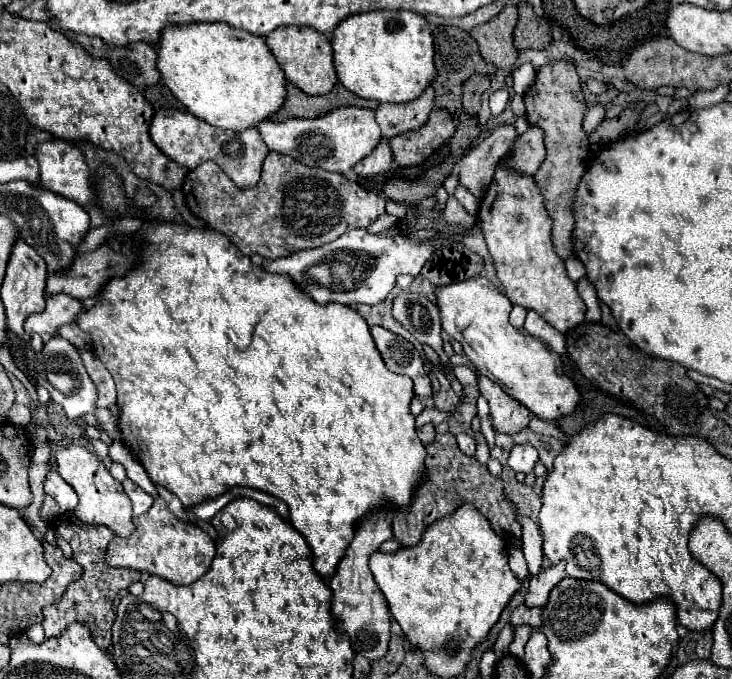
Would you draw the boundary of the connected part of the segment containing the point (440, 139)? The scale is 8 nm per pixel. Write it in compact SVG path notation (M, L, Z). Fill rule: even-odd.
M434 109L428 123L420 131L410 131L390 139L394 161L400 167L414 167L424 163L440 145L444 145L456 131L448 111Z

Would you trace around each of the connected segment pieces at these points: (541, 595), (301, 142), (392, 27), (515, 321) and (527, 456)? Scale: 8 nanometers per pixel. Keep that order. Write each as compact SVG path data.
M564 563L552 565L548 569L542 569L536 577L530 577L530 591L526 595L524 605L528 609L532 609L532 607L544 607L546 601L548 601L548 595L552 591L552 587L558 585L564 577L566 577Z
M340 107L318 119L286 119L280 123L262 121L258 125L258 131L270 151L290 155L304 165L320 167L342 175L352 171L352 167L382 141L374 111L360 107Z
M370 11L346 17L334 29L332 49L334 49L334 67L340 83L348 91L364 99L386 101L386 103L408 103L420 97L436 77L432 27L424 15L416 15L414 11Z
M514 305L512 311L510 311L510 325L516 327L516 329L522 329L524 319L526 319L526 309L520 307L520 305Z
M514 445L508 455L508 465L512 471L532 473L534 465L538 461L538 451L532 445Z

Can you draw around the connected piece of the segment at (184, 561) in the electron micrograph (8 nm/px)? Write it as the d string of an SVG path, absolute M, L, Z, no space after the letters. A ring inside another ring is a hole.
M156 497L144 515L134 517L134 527L136 529L130 537L114 537L110 541L106 551L108 565L144 571L162 577L172 585L190 585L210 569L216 555L216 543L200 527L176 519L162 497Z

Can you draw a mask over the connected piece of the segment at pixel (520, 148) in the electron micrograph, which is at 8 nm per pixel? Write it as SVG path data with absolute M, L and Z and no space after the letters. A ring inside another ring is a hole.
M528 127L528 131L516 139L508 157L512 171L518 171L522 175L536 175L540 163L544 163L546 157L542 137L544 135L538 127Z

